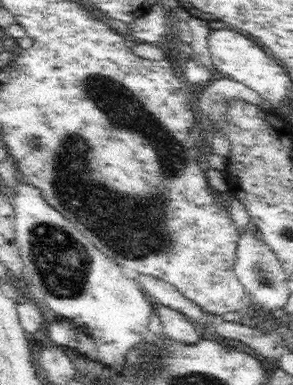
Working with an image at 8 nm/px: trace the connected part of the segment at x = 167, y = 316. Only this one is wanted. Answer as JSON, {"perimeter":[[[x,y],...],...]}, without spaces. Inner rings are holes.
{"perimeter":[[[159,307],[157,315],[163,323],[163,338],[171,338],[171,340],[187,342],[187,344],[197,344],[201,340],[196,322],[191,322],[185,314]]]}

